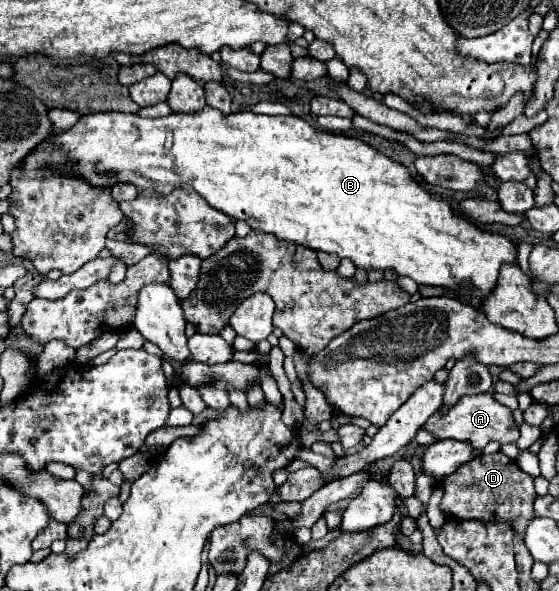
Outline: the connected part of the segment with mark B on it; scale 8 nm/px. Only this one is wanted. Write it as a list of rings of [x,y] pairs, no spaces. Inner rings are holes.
[[[205,107],[199,113],[181,113],[181,115],[171,113],[171,115],[159,117],[159,119],[141,119],[141,117],[131,115],[131,113],[91,113],[91,117],[81,117],[81,121],[75,127],[71,127],[69,131],[63,131],[61,135],[51,137],[51,141],[45,141],[43,145],[39,145],[39,149],[35,149],[31,155],[27,155],[25,169],[39,169],[39,167],[71,171],[71,173],[77,173],[77,175],[85,177],[87,181],[91,181],[91,185],[105,187],[105,189],[111,189],[115,183],[133,183],[139,191],[155,189],[157,193],[169,193],[179,185],[189,185],[211,207],[227,213],[233,219],[245,221],[255,231],[273,233],[273,235],[277,235],[279,241],[289,241],[289,243],[295,243],[295,245],[303,245],[303,247],[309,247],[313,251],[335,253],[339,259],[351,259],[355,263],[355,267],[365,269],[365,271],[393,269],[393,271],[397,271],[397,275],[411,277],[419,285],[443,287],[443,289],[449,289],[449,291],[457,291],[461,287],[465,291],[465,295],[469,295],[471,289],[477,289],[483,295],[483,299],[495,289],[501,265],[503,263],[517,263],[517,247],[515,247],[515,243],[511,243],[505,235],[483,231],[473,221],[465,219],[463,215],[457,215],[447,201],[435,199],[431,193],[427,193],[415,181],[415,177],[409,173],[409,169],[405,165],[401,165],[401,163],[389,159],[387,155],[375,151],[373,147],[369,147],[361,139],[319,131],[319,129],[311,127],[307,121],[303,121],[299,117],[293,117],[293,115],[289,115],[289,117],[269,117],[269,115],[257,115],[257,113],[251,113],[251,111],[239,111],[239,113],[231,113],[231,115],[223,117],[213,107]]]

